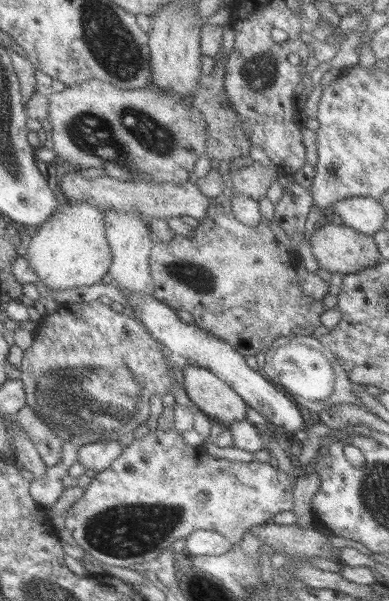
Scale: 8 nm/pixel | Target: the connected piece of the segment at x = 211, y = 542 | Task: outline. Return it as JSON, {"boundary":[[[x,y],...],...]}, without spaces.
{"boundary":[[[193,530],[184,540],[183,553],[189,558],[221,556],[231,548],[231,544],[225,538],[211,530]]]}

